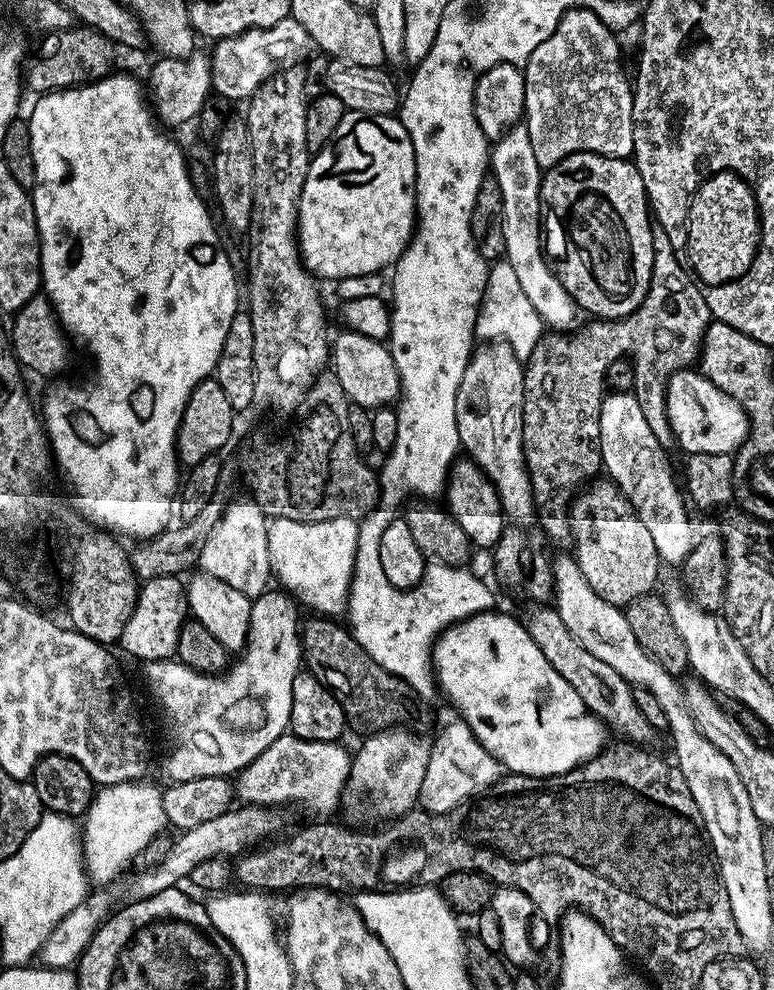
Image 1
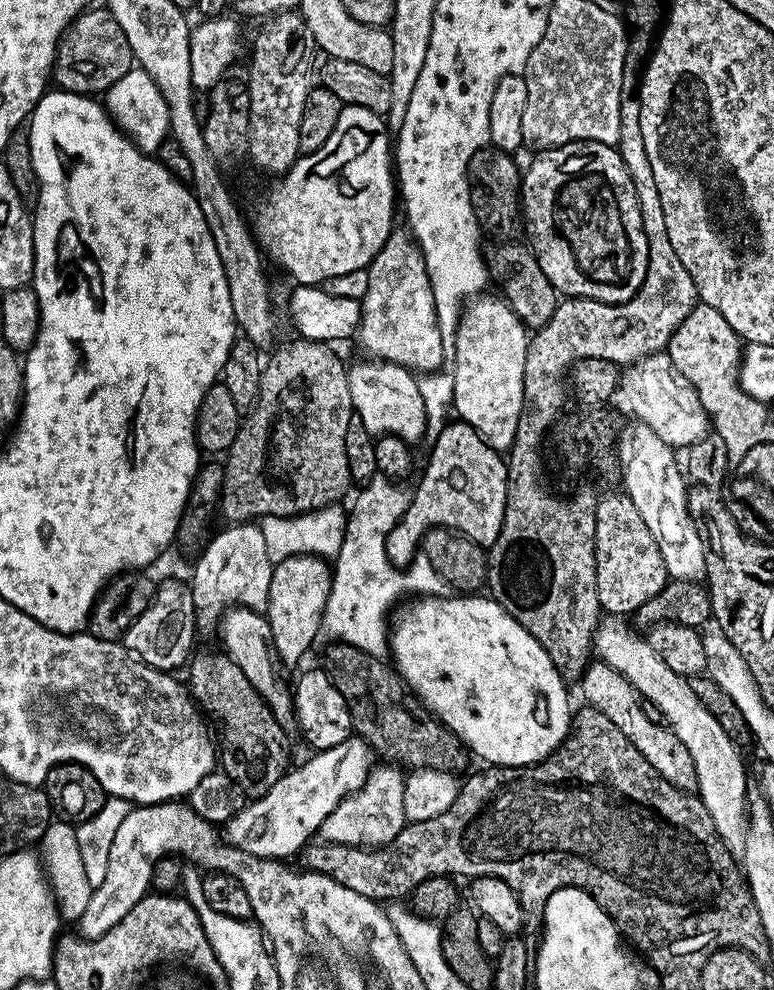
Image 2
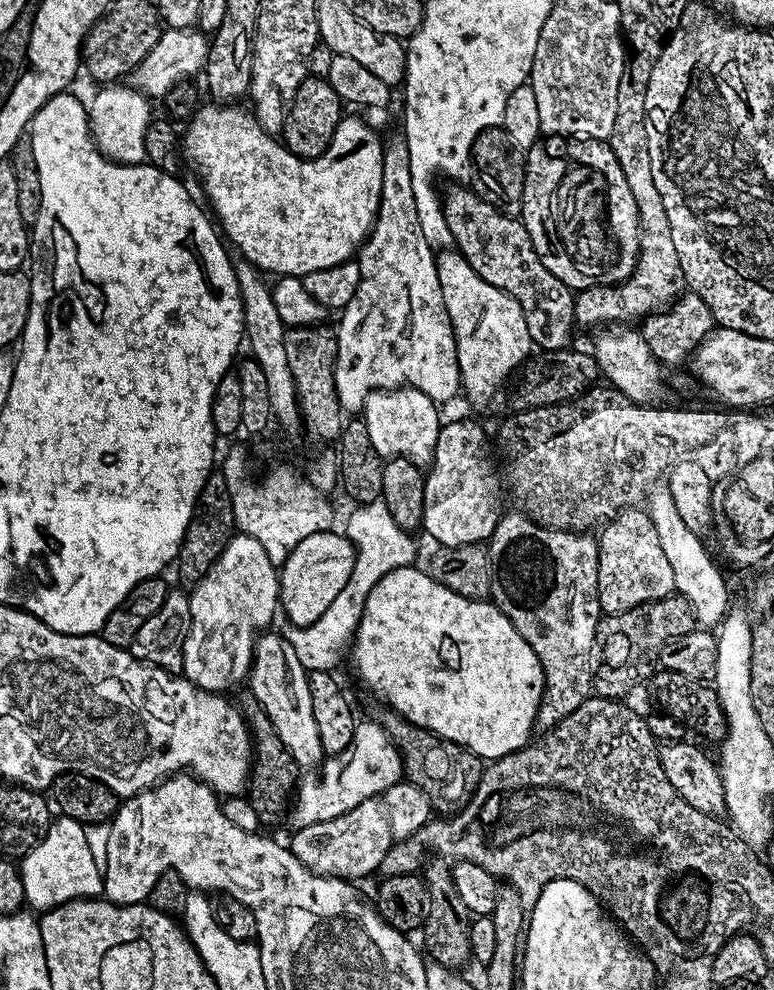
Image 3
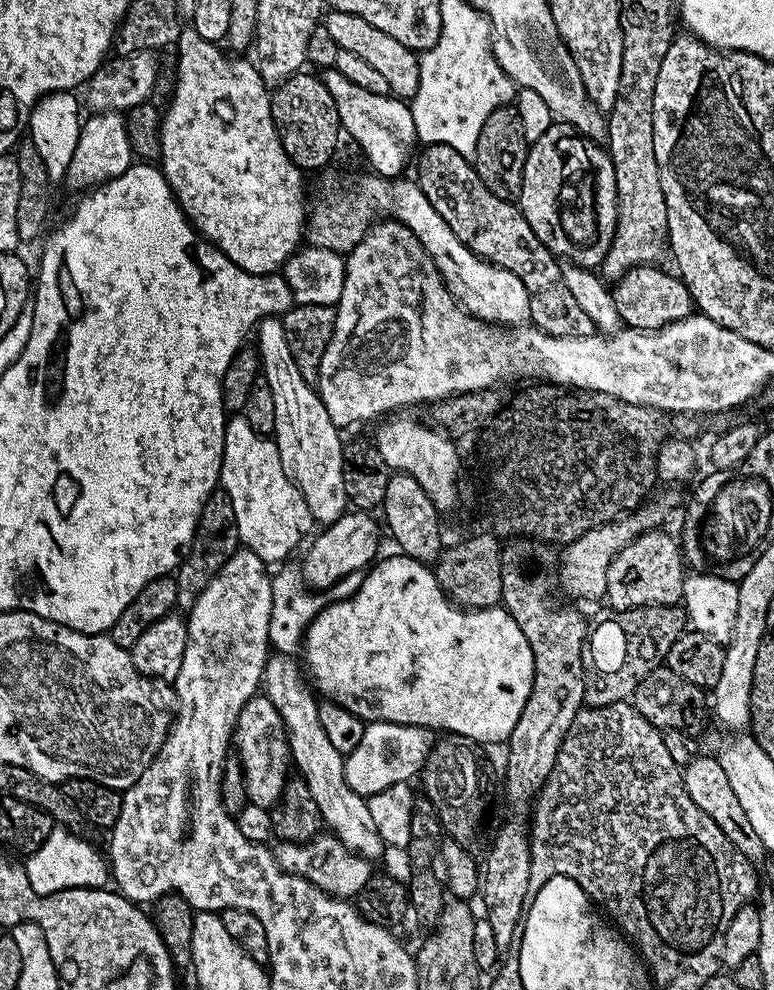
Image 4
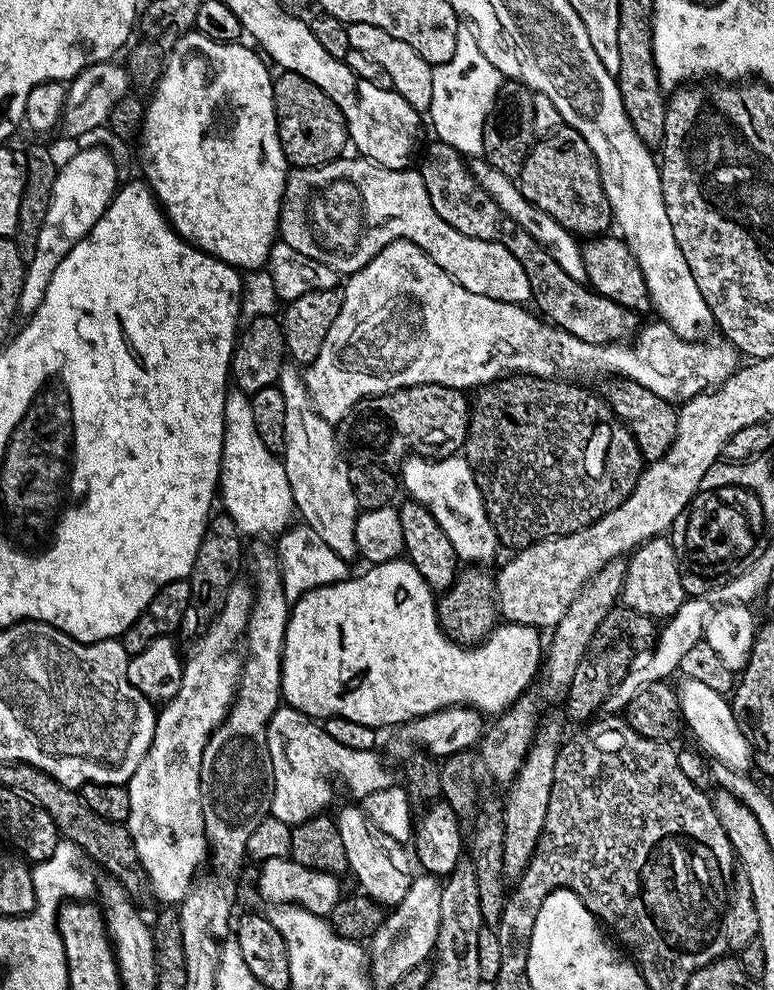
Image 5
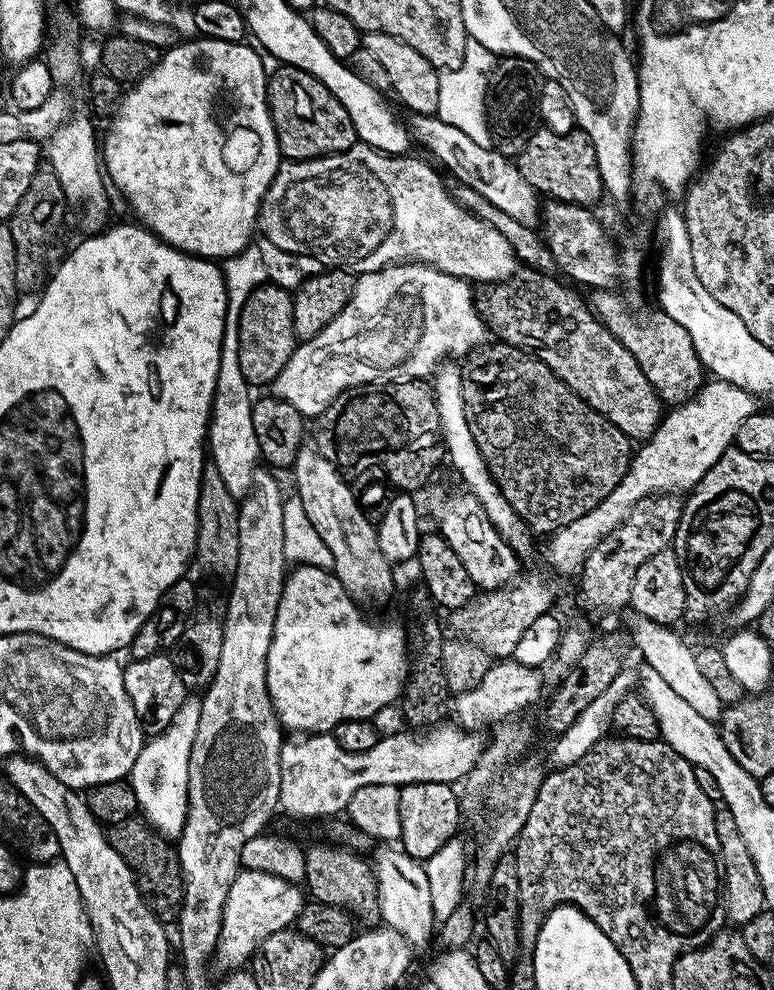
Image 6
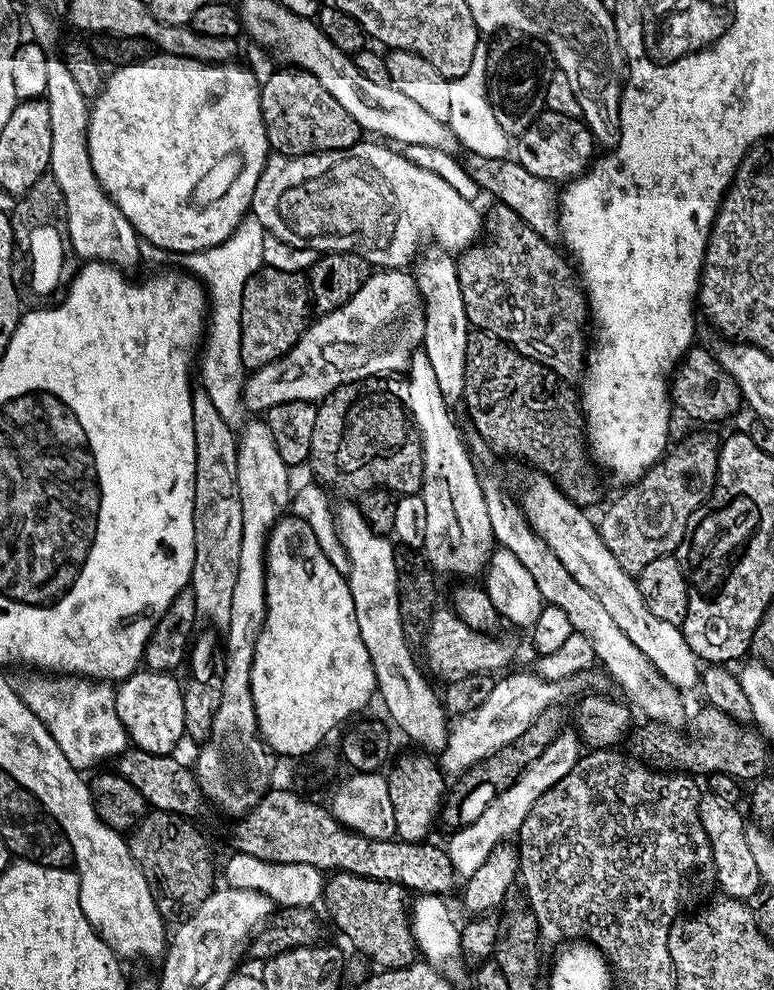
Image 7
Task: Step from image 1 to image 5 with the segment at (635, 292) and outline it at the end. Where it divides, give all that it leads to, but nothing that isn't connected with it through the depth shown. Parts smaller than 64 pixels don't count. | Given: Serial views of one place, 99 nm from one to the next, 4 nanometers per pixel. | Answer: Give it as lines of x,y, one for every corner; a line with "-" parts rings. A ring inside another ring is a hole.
561,126
550,135
537,139
528,152
518,180
522,185
523,194
529,202
536,204
542,211
546,211
551,218
556,219
566,230
577,237
591,238
609,231
610,225
613,223
612,207
606,198
606,190
602,190
598,162
590,150
590,146
586,146
586,138
582,138
582,134
578,134
578,130

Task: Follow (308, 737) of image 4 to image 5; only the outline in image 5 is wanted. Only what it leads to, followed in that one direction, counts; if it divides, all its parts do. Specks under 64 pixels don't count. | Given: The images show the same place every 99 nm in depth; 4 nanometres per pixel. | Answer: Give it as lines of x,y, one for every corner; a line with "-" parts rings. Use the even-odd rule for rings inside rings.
348,804
340,813
335,813
334,819
338,826
338,834
342,838
342,850
346,850
349,871
351,875
356,876
361,886
359,889
386,908
395,907
406,896
414,877
412,871
410,872
412,864
405,845
390,838
390,834
382,834
382,830
378,830
378,826
370,822
363,807
356,805
355,808
354,805

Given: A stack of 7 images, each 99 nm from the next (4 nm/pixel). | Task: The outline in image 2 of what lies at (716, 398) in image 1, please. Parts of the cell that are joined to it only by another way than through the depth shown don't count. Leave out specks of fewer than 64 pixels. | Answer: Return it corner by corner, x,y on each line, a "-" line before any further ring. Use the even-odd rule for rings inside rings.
667,354
647,356
635,364
625,367
620,373
619,395
624,395
624,404
633,412
641,424
650,426
662,442
669,444
673,450
684,450
697,444
702,437
709,435
710,421
694,386
674,370

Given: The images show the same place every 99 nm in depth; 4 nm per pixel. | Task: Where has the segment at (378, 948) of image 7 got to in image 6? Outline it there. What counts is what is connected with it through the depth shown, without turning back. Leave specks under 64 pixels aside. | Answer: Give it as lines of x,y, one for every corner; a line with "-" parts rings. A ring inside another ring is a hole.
331,842
307,845
304,848
306,874
304,886
315,903
328,904
346,910
363,927
373,928
381,923
377,884
369,861
351,849

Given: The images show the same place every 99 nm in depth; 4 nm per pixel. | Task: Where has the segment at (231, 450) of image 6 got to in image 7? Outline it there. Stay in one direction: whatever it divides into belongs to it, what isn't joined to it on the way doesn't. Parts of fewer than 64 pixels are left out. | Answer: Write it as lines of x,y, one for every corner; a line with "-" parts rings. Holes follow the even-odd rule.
251,214
243,216
238,226
222,242
201,252
189,252
183,257
183,267
206,289
210,319
198,352
198,384
210,394
210,402
218,409
222,422
233,430
246,420
244,382
246,369
242,362
242,290
249,278
264,264
262,238
266,235
262,222

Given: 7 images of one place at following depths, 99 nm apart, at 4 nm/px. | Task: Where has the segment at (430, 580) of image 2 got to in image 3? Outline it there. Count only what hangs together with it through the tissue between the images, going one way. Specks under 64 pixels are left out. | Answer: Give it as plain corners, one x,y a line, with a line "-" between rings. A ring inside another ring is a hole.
383,499
375,500
372,504
361,504
353,509
348,516
346,529
348,539
356,547
356,561
350,574
350,582
346,582
346,586
338,590
334,602
330,602
330,607
326,609
326,614
322,614
318,622
310,625
312,632
304,636
304,644
320,644
320,652
328,656
328,664
332,664
332,660
338,660
336,648
347,649
353,643
370,590
374,590
374,586
383,576
390,574
390,570
409,567
415,563
415,537
398,526
394,518
390,518
390,510
386,510

